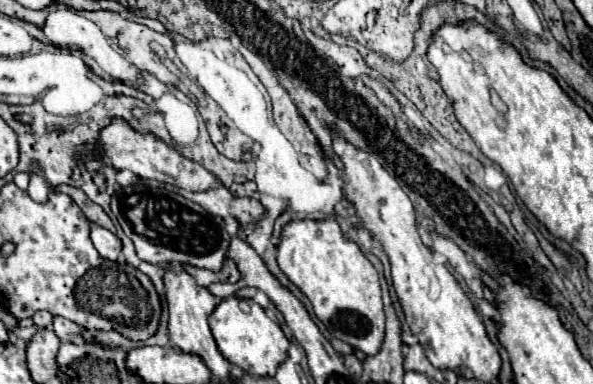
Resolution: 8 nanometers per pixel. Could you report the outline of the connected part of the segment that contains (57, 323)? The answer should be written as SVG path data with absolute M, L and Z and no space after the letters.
M54 317L52 327L54 327L56 335L58 335L62 341L68 341L70 335L78 335L78 331L80 331L76 323L72 323L70 319L64 319L64 317Z

